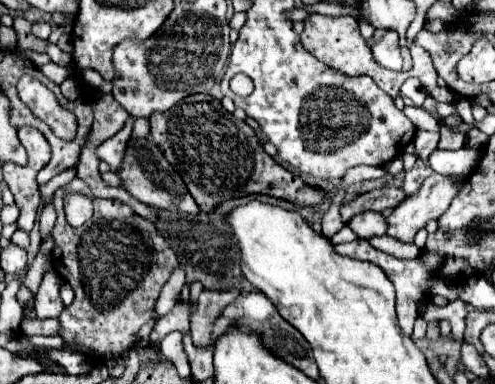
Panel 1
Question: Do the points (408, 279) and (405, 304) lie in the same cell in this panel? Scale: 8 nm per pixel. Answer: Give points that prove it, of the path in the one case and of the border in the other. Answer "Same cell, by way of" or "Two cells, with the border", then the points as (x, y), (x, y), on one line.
Same cell, by way of (402, 292)

